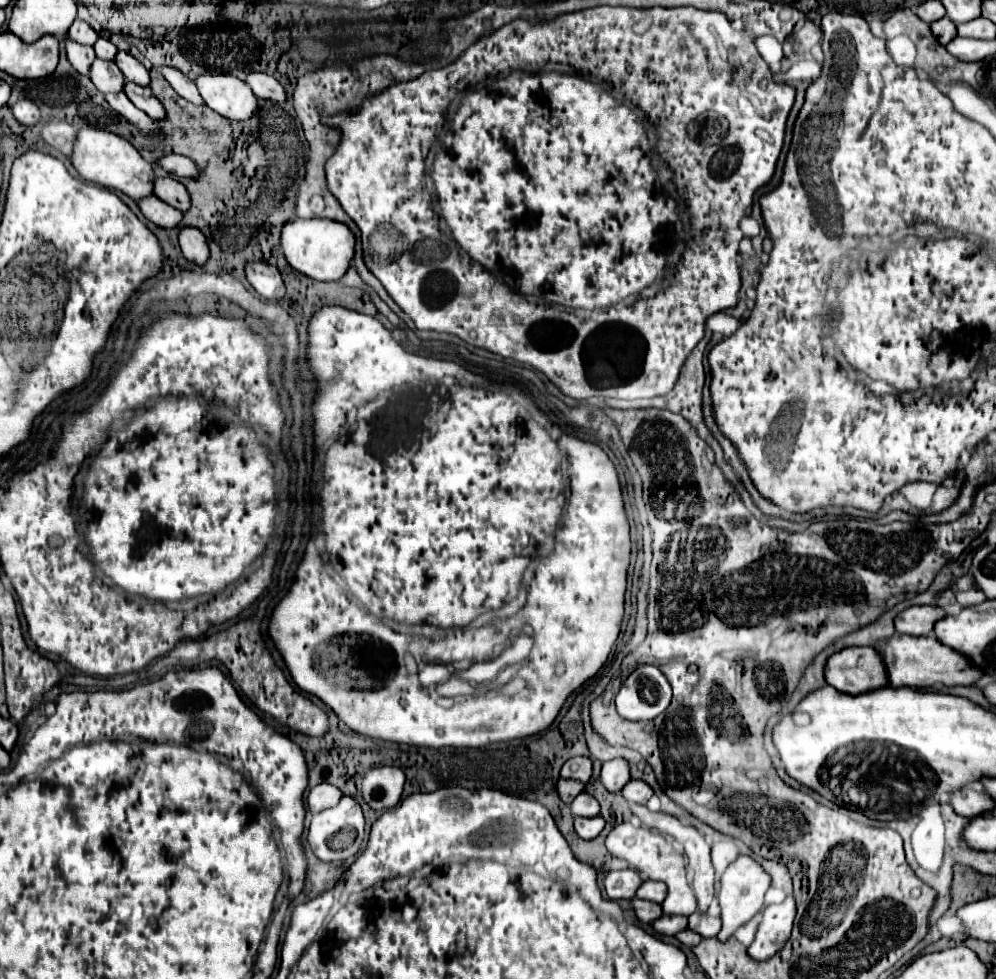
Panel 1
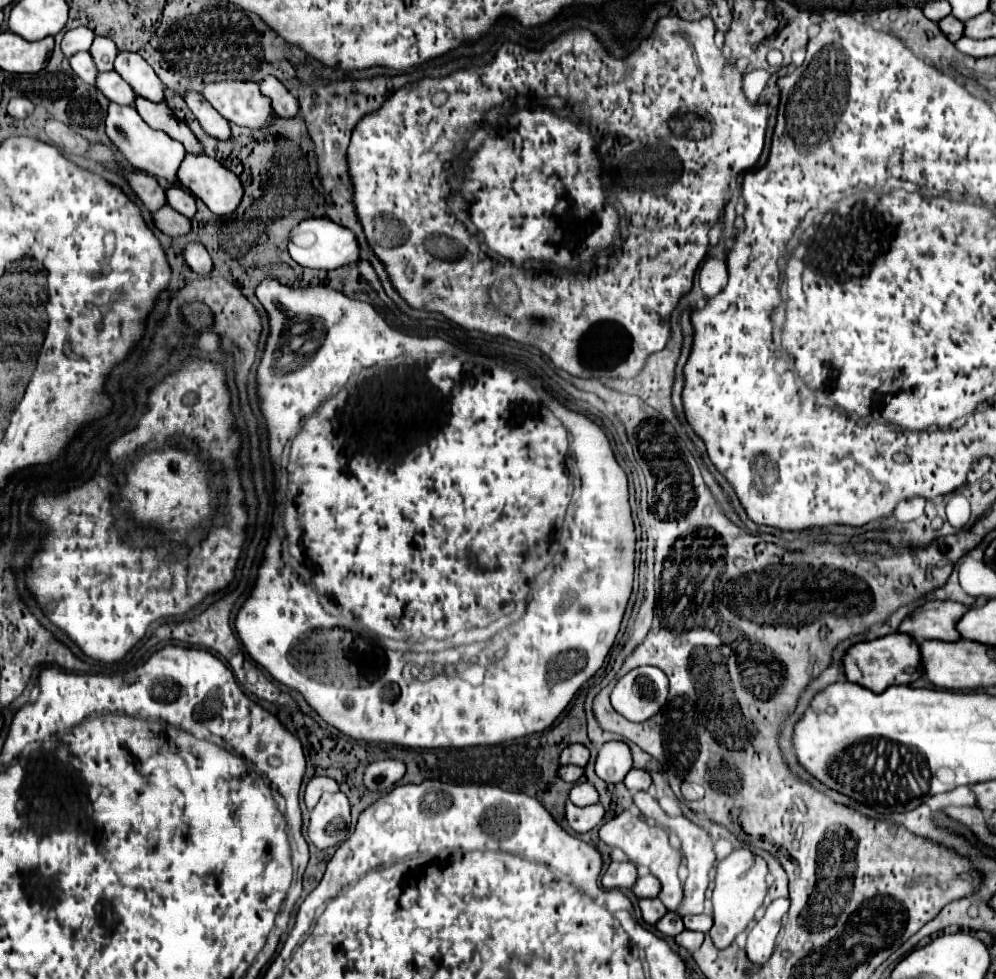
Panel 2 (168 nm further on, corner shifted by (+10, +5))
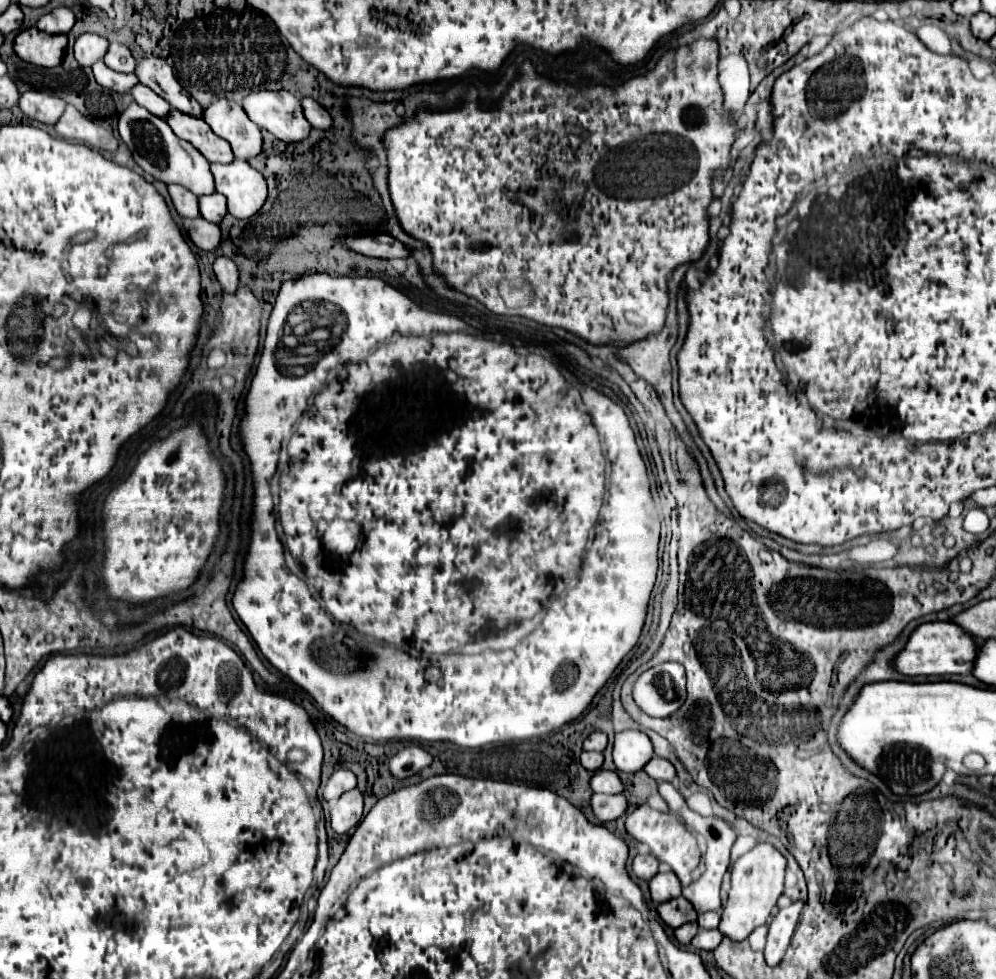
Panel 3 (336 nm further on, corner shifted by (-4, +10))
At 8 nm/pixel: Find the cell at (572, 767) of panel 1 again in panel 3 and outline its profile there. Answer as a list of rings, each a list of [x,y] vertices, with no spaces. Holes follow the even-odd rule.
[[[592,732],[586,740],[584,740],[584,750],[594,750],[594,752],[604,752],[608,744],[608,736],[604,732]]]

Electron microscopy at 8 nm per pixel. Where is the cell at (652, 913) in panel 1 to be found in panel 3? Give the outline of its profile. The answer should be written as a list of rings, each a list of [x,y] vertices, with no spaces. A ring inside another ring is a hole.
[[[682,896],[658,904],[658,914],[672,928],[678,928],[686,922],[696,922],[696,916],[698,916],[694,906],[690,906],[690,902]]]

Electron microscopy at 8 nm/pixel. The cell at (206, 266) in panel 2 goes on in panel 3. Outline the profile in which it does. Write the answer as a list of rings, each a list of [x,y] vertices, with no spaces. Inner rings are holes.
[[[224,256],[216,258],[216,262],[214,262],[214,274],[216,274],[218,282],[222,284],[222,288],[226,292],[232,292],[240,284],[240,280],[238,280],[238,268],[236,268],[236,264],[230,258],[224,258]]]

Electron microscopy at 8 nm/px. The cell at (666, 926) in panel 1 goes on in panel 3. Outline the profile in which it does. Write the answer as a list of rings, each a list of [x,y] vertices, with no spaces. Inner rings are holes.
[[[688,922],[688,924],[684,924],[684,926],[680,926],[680,928],[676,928],[676,940],[680,942],[680,944],[690,944],[690,940],[696,936],[696,932],[698,932],[698,924],[696,922]]]

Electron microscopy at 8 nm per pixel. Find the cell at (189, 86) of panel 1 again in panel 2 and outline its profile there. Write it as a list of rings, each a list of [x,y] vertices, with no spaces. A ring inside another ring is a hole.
[[[186,91],[184,93],[184,101],[190,107],[190,111],[196,115],[196,119],[200,121],[202,129],[216,137],[216,139],[228,139],[230,137],[230,125],[224,117],[218,115],[218,111],[196,91]]]

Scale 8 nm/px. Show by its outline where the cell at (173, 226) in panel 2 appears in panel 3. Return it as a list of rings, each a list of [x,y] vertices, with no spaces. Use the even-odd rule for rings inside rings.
[[[186,218],[184,220],[184,228],[190,236],[190,240],[200,248],[200,250],[206,250],[206,252],[212,252],[220,246],[220,228],[212,222],[206,222],[204,218]]]

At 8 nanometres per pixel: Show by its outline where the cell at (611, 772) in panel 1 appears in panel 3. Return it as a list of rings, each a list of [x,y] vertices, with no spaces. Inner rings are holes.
[[[624,730],[614,740],[614,764],[622,772],[642,770],[654,756],[650,738],[640,730]]]

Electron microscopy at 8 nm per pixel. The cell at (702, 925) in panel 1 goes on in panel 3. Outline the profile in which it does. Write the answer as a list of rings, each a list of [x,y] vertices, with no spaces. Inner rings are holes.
[[[704,912],[698,916],[698,926],[700,930],[710,930],[710,928],[718,928],[720,922],[720,914],[718,912]]]

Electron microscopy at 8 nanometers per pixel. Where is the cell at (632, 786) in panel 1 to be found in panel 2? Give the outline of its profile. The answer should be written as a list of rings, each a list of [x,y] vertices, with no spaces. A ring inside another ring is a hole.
[[[630,769],[630,773],[624,777],[624,785],[630,791],[646,791],[650,787],[650,783],[652,783],[650,775],[642,769]]]

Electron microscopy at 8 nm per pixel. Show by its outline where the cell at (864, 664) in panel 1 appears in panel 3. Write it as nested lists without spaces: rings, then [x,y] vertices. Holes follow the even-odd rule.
[[[928,622],[914,630],[904,650],[896,656],[892,666],[906,676],[944,676],[944,674],[970,674],[974,670],[974,654],[978,654],[976,638],[970,638],[954,622]]]

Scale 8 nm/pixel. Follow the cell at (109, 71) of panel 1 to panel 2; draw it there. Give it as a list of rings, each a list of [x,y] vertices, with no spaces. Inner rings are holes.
[[[100,71],[96,75],[96,87],[114,103],[134,105],[136,93],[132,91],[132,87],[128,87],[128,83],[124,83],[124,79],[120,79],[120,75],[116,75],[116,71]]]

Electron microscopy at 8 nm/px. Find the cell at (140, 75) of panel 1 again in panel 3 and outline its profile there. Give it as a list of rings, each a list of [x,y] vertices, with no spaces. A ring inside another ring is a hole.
[[[142,58],[136,66],[136,74],[140,78],[140,84],[148,86],[158,96],[162,96],[174,110],[202,118],[202,106],[198,106],[192,94],[188,94],[178,84],[172,68],[164,58]]]

